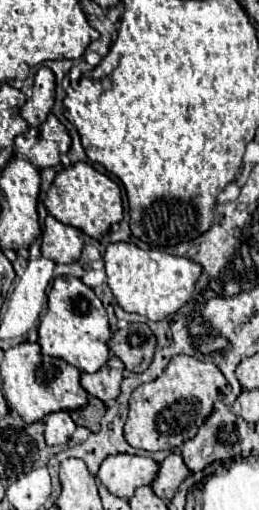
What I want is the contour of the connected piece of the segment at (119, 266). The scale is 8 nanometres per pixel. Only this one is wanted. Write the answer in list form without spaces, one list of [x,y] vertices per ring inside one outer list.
[[[113,242],[105,250],[105,272],[107,284],[125,312],[141,314],[149,320],[163,320],[177,312],[193,294],[195,282],[201,274],[201,266],[159,250],[141,250],[129,242]]]

